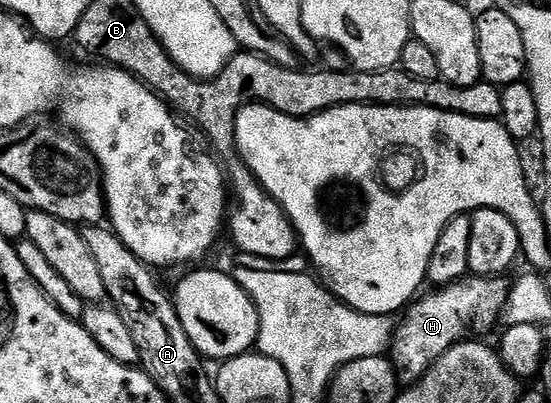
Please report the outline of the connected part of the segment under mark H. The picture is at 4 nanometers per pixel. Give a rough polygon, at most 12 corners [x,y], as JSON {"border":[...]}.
{"border":[[467,277],[415,298],[390,362],[417,383],[469,331],[500,323],[511,289]]}

